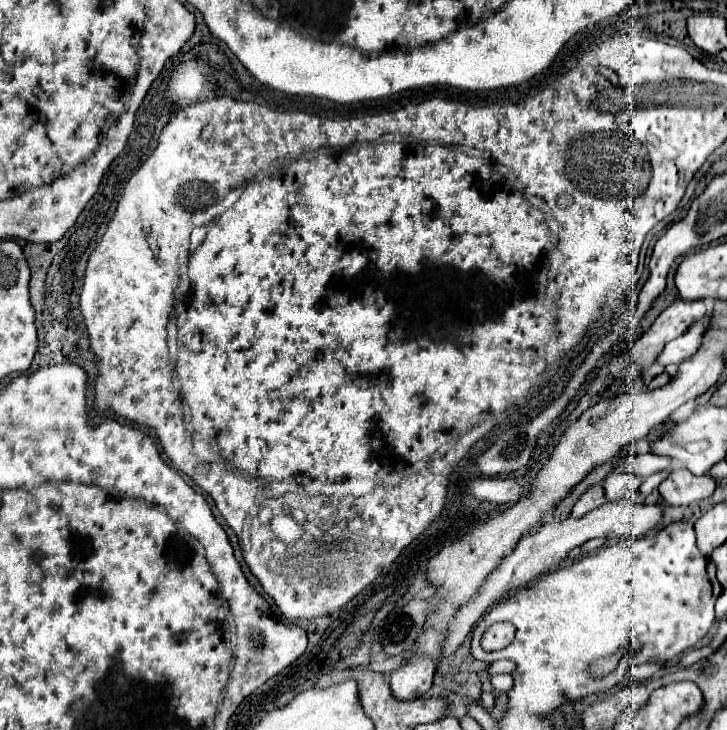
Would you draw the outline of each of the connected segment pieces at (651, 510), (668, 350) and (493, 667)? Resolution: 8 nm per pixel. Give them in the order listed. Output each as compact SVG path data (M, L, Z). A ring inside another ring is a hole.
M618 500L618 502L606 502L606 504L602 504L602 508L596 508L594 512L588 512L586 516L582 516L578 520L576 518L566 518L562 522L542 524L538 530L522 536L518 546L516 546L516 550L510 556L506 556L504 562L490 574L486 584L480 588L478 596L456 612L454 620L450 622L444 654L446 656L452 654L464 642L466 634L472 630L472 626L484 616L484 612L492 604L496 604L498 600L506 598L510 592L522 588L524 584L528 586L540 574L544 574L548 570L554 570L560 564L560 560L564 560L566 554L574 546L580 546L580 544L584 544L584 542L588 542L592 538L598 538L598 536L604 536L604 538L636 538L636 536L642 536L642 534L650 534L650 532L656 530L656 526L660 522L660 516L662 516L662 508L660 506Z
M706 318L700 320L700 322L696 322L696 324L694 324L686 334L682 334L680 338L668 342L668 344L664 346L664 350L660 352L660 356L658 356L656 362L662 364L662 366L680 364L680 362L684 362L692 352L696 352L696 348L700 346L698 342L702 340L704 322L706 322Z
M498 660L498 662L492 662L488 666L488 674L494 676L494 674L502 674L502 672L512 672L514 670L514 664L510 660Z

